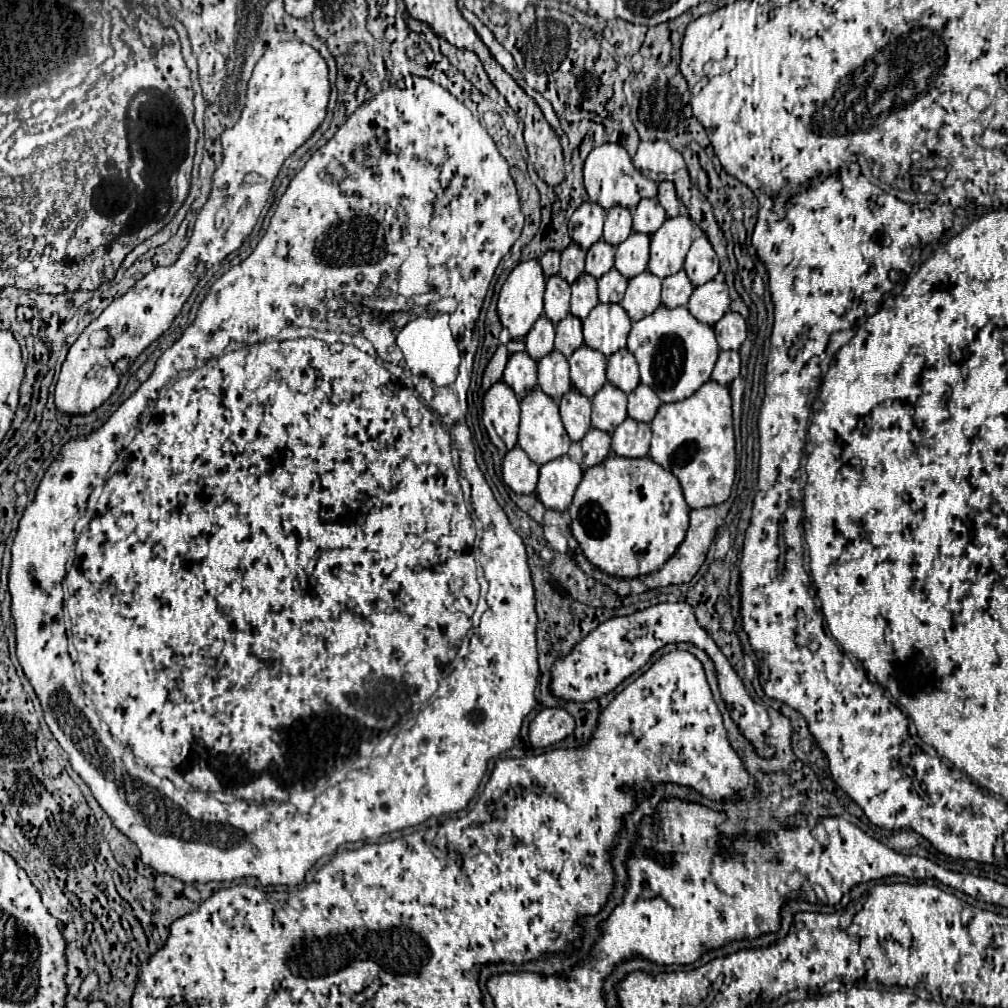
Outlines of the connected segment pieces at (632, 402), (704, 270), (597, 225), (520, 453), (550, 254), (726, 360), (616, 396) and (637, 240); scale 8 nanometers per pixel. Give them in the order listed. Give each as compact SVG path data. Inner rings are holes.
M639 385L629 393L629 417L639 423L651 423L661 407L661 401L657 401L657 395L647 385Z
M701 235L693 241L683 269L689 277L689 281L693 283L693 287L713 281L715 275L719 273L719 259L705 235Z
M589 201L583 203L569 221L571 241L577 243L583 251L589 251L589 247L601 239L603 219L605 219L605 211L599 205L593 205Z
M521 447L511 449L503 461L503 481L517 495L535 495L539 477L539 465L529 461L527 453Z
M547 251L547 253L539 259L539 263L541 263L541 267L543 267L543 273L545 273L547 279L559 273L559 257L561 257L561 253L557 253L557 251Z
M719 353L719 359L715 363L715 369L711 373L711 379L723 387L729 387L731 381L739 373L739 353Z
M605 383L593 397L591 425L599 431L613 435L613 431L627 419L627 395L621 389Z
M631 233L615 251L615 269L625 277L633 279L635 275L647 269L649 261L649 235Z

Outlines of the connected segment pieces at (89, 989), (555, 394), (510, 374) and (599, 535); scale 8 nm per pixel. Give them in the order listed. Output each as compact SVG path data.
M91 973L91 975L87 975L85 977L85 981L81 983L81 987L79 987L79 991L77 991L77 1001L85 1001L85 999L89 999L89 995L93 993L93 989L97 987L97 975L95 973Z
M553 351L549 353L549 357L543 357L539 361L539 387L553 399L561 399L571 391L569 363L561 353Z
M525 351L511 355L503 373L503 381L515 391L519 399L523 399L537 387L537 363Z
M617 455L607 457L601 465L585 469L583 481L577 485L573 505L569 507L571 533L585 557L603 573L621 579L635 579L661 569L685 539L689 511L691 509L683 499L681 485L673 473L661 469L661 465L653 463L649 457L633 461Z

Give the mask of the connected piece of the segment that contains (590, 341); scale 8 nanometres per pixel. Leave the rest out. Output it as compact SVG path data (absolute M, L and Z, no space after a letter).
M597 305L583 321L585 345L601 351L605 357L627 345L631 321L621 305Z

